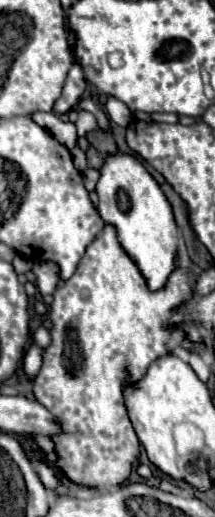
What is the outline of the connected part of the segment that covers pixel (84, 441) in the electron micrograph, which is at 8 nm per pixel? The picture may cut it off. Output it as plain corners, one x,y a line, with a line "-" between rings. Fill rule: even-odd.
105,226
105,230
97,236
97,240
89,246
73,278
69,278
55,290
55,300
51,304
53,342
43,354
43,366
35,378
33,390
37,402
41,402
63,426
63,434
53,438
53,442
59,454
57,466
65,478
77,484
95,486
99,490
115,490
131,474
133,462
139,456
139,440
127,418
127,410
123,404
123,386
127,382
139,380
153,360
173,352
173,348
177,346
183,346
187,350
193,348
193,344
187,342
177,328
171,328
167,324
175,308
191,298
193,292
189,288
187,272
183,268
175,270
169,276
165,290
157,290
157,292
147,290
145,278
141,278
141,272
137,270
137,266
133,266
133,260
125,254
125,250
121,250
121,244
117,242
117,234
115,230
109,230
109,226
-
69,330
75,334
75,342
79,344
81,350
79,372
71,372
63,356
65,336

